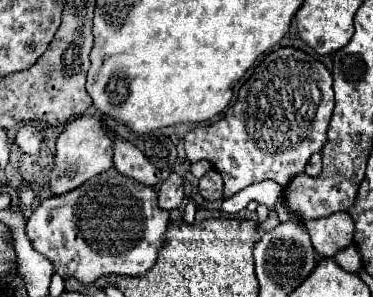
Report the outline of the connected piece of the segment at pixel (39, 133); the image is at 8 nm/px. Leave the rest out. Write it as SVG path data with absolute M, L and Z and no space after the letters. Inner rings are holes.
M34 125L20 127L16 133L16 143L28 155L38 153L40 145L44 143L44 127L34 127Z

